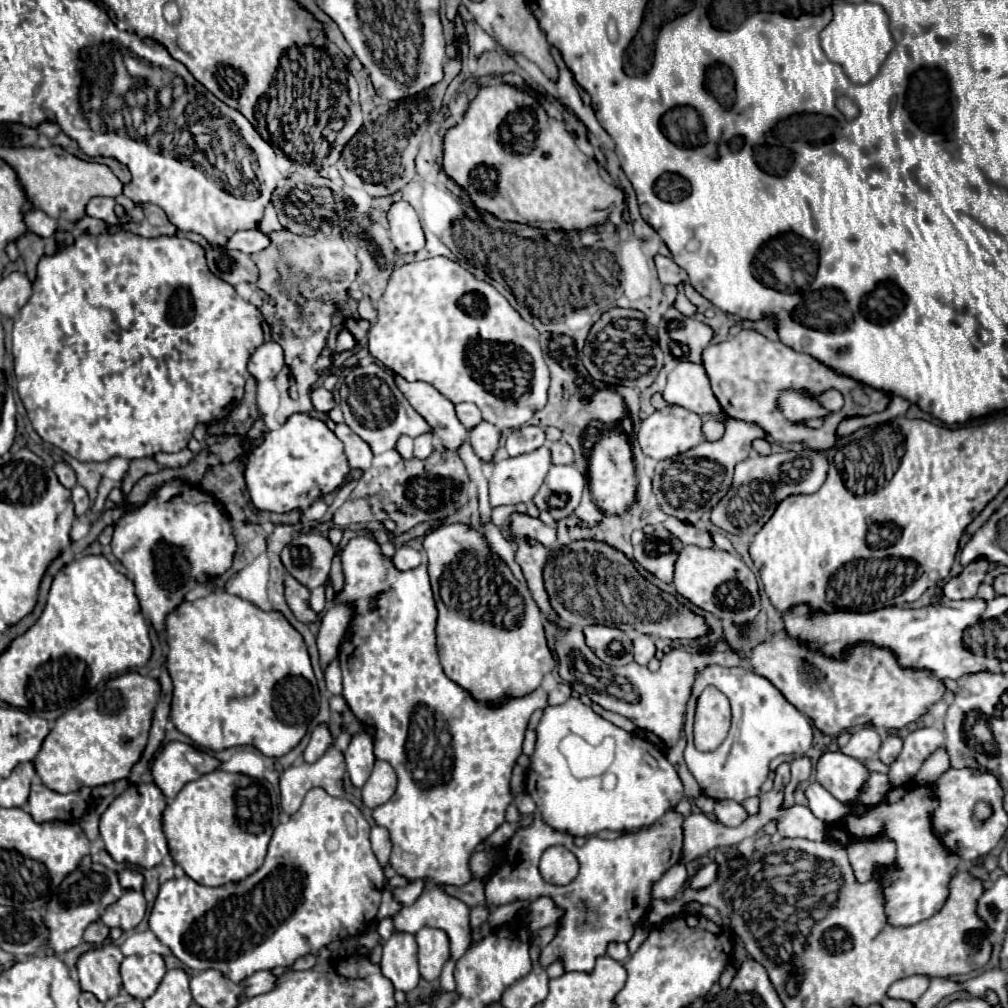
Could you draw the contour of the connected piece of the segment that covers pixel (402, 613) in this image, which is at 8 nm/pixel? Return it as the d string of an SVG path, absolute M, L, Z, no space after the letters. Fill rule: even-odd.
M359 535L359 537L353 537L347 547L341 551L341 559L343 559L343 575L345 575L345 585L343 589L335 595L335 599L339 603L345 603L349 607L353 607L353 615L351 615L351 621L349 621L349 627L347 627L347 635L343 641L341 641L341 647L339 647L339 663L341 663L341 673L343 673L343 699L347 701L349 709L355 713L355 717L361 721L361 723L367 723L371 727L375 727L375 737L373 737L373 745L375 745L375 757L377 759L383 759L383 761L389 761L397 773L397 789L393 793L393 797L385 803L385 805L379 805L373 809L373 819L377 825L389 829L391 833L391 841L393 841L393 849L395 849L395 855L391 851L391 857L389 857L389 863L393 865L393 859L395 859L395 871L403 877L407 877L409 881L415 881L415 879L423 879L425 875L431 879L427 885L425 885L425 891L423 895L409 907L403 907L395 917L393 917L393 923L395 923L395 931L407 931L407 933L415 933L419 931L423 925L427 927L437 927L437 929L443 929L449 939L451 939L451 959L449 963L443 967L443 973L441 973L440 985L444 991L454 991L456 989L455 979L453 979L453 967L455 967L455 961L467 951L469 943L471 943L471 925L469 925L469 907L443 893L439 885L465 885L473 879L471 875L471 869L469 869L469 859L475 851L475 847L485 841L497 827L501 827L505 823L505 809L507 805L513 801L511 793L509 793L509 779L511 779L511 769L513 765L517 763L517 757L521 755L521 745L523 745L523 737L525 737L525 729L527 729L527 721L531 717L531 713L537 709L537 707L547 707L547 693L543 691L543 687L537 687L535 691L531 691L529 695L523 695L523 697L507 697L501 705L491 705L491 703L481 703L481 701L475 701L471 697L471 693L467 693L461 685L457 685L455 681L451 681L443 669L441 669L441 663L437 659L437 651L435 651L435 621L437 621L437 609L435 609L435 603L433 603L433 593L431 593L431 585L429 585L429 575L427 575L427 565L419 565L415 569L409 569L409 571L399 571L393 561L389 557L385 557L381 553L381 547L379 543L375 543L375 539L371 537L365 537L365 535ZM369 591L379 591L377 597L369 597Z

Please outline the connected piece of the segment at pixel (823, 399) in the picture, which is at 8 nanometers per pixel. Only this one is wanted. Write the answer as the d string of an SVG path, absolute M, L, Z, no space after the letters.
M829 389L829 391L823 391L819 395L813 395L813 399L825 407L829 413L837 413L841 407L843 407L843 395L835 389Z

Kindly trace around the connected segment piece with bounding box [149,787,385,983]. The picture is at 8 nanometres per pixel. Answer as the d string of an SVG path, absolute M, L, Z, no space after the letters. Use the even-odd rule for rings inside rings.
M313 787L305 799L303 799L303 805L299 807L297 813L293 813L289 817L287 823L281 823L275 827L273 831L273 837L271 837L271 843L269 843L269 851L267 851L267 857L265 857L265 863L249 877L245 877L243 881L237 881L237 883L227 883L227 885L221 885L221 887L205 887L205 885L199 885L195 883L191 877L181 877L181 879L169 879L165 881L161 887L159 887L159 895L155 899L155 905L149 913L149 929L155 933L155 937L167 945L173 955L185 963L187 967L191 969L217 969L221 971L225 977L229 977L233 983L239 983L241 979L253 975L255 971L261 971L261 969L273 969L273 967L291 967L299 957L303 955L317 955L321 947L329 945L331 941L337 941L337 939L345 939L345 937L355 937L359 935L367 923L371 923L377 915L377 907L381 903L381 893L383 893L383 885L385 885L385 877L383 877L383 867L379 865L375 853L371 851L371 843L369 843L369 823L365 821L363 813L347 799L341 799L341 797L331 797L327 795L321 787Z

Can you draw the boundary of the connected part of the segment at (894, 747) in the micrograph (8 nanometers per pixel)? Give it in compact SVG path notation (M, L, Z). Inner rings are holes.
M897 735L885 737L883 743L881 743L881 749L879 749L879 759L885 765L891 765L897 759L897 755L901 753L901 747L903 747L903 741Z

